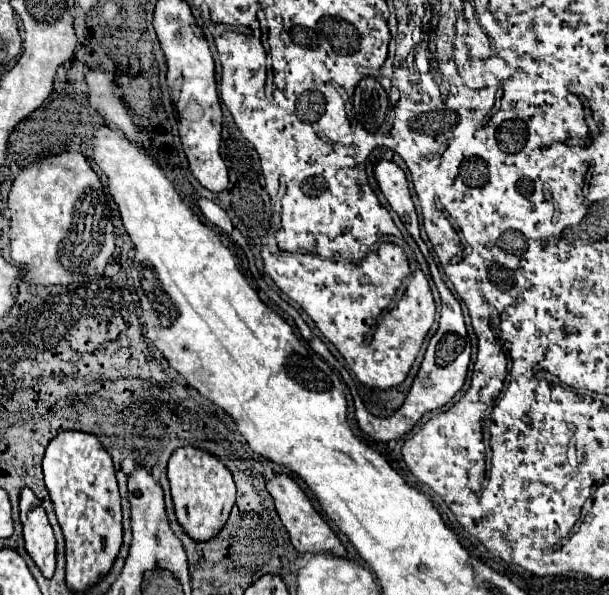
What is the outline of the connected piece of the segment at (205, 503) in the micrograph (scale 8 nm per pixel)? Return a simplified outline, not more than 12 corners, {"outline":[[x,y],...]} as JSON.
{"outline":[[211,452],[169,458],[177,520],[193,540],[219,534],[235,480]]}

